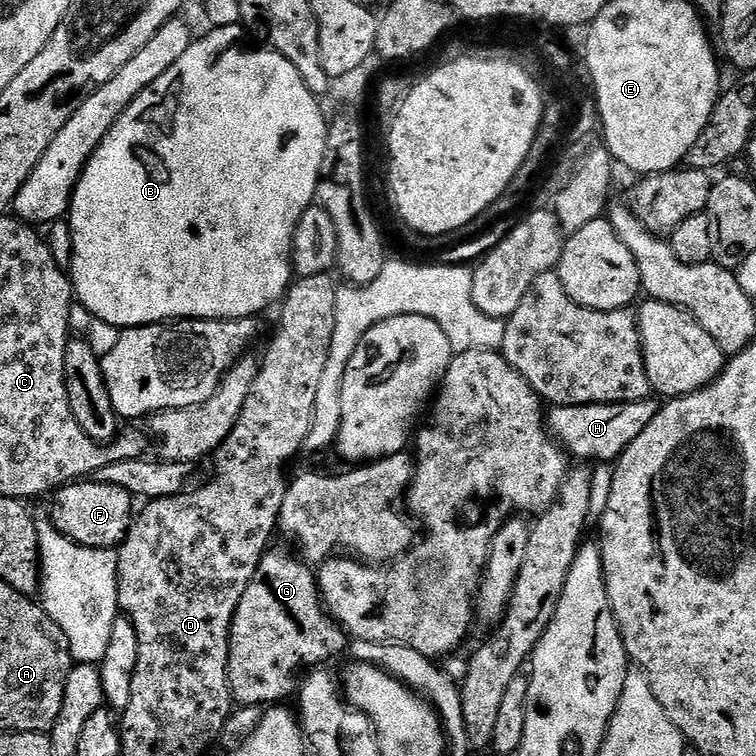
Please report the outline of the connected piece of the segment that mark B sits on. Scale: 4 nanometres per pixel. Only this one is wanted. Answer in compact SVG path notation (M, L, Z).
M237 23L228 25L225 28L213 27L208 30L208 33L201 40L200 37L193 39L192 45L186 50L186 54L182 54L182 58L178 58L178 62L174 62L174 66L170 66L170 70L166 70L166 74L162 74L162 78L158 78L158 82L154 82L149 88L142 90L142 94L138 94L138 98L134 98L134 102L114 122L114 126L108 131L106 138L102 138L98 150L94 150L90 162L84 168L84 173L80 175L80 181L76 183L76 189L72 195L72 207L66 217L66 224L72 227L72 268L70 267L72 290L79 307L81 304L89 312L85 312L89 317L102 322L110 322L110 326L121 330L137 328L143 324L158 324L177 320L241 320L247 316L256 318L261 315L259 312L266 311L275 300L276 303L283 301L285 292L293 283L292 239L302 214L316 200L316 187L320 181L320 171L326 154L329 121L324 120L324 112L320 109L321 101L312 92L310 85L302 78L302 74L298 74L296 67L285 56L277 52L271 50L251 52L250 49L243 48L240 45L240 39L245 39L245 36L246 33L243 27Z

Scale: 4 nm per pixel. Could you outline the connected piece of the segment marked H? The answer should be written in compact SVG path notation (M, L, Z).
M649 398L634 402L618 402L617 404L562 404L552 406L547 409L546 423L548 431L573 457L575 457L574 455L581 456L584 459L581 461L584 462L588 462L588 459L592 459L592 462L615 462L628 449L630 442L634 442L634 438L638 438L638 434L642 434L642 430L646 430L646 426L650 426L650 422L654 422L654 418L660 413L661 405L655 404L654 401L655 399Z

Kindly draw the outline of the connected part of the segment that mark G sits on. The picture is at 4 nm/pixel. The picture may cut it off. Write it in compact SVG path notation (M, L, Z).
M269 550L260 557L260 565L254 574L254 578L250 582L250 586L246 586L246 594L242 594L242 602L238 602L238 610L232 619L232 633L228 639L228 681L230 682L230 690L232 691L232 699L240 706L276 706L281 703L280 700L292 688L292 675L299 670L303 664L312 664L308 666L320 666L323 660L332 660L335 656L344 656L348 651L350 637L339 624L335 623L326 611L324 601L320 598L320 585L318 576L315 571L303 559L291 556L288 552L275 552Z

